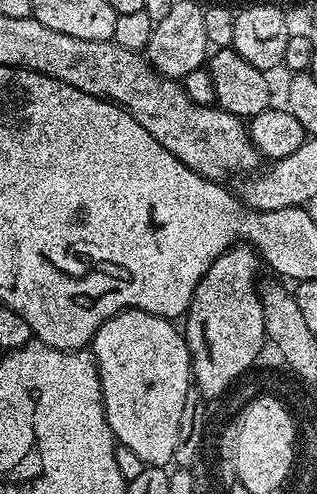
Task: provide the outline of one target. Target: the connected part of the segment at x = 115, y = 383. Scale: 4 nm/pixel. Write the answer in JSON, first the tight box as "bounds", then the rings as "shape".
{"bounds":[91,309,191,466],"shape":[[[122,309],[107,319],[95,331],[91,356],[97,363],[101,380],[101,398],[105,404],[107,423],[118,445],[131,447],[146,465],[168,466],[181,441],[181,424],[187,421],[187,406],[191,401],[191,362],[185,334],[172,320],[142,309]]]}

